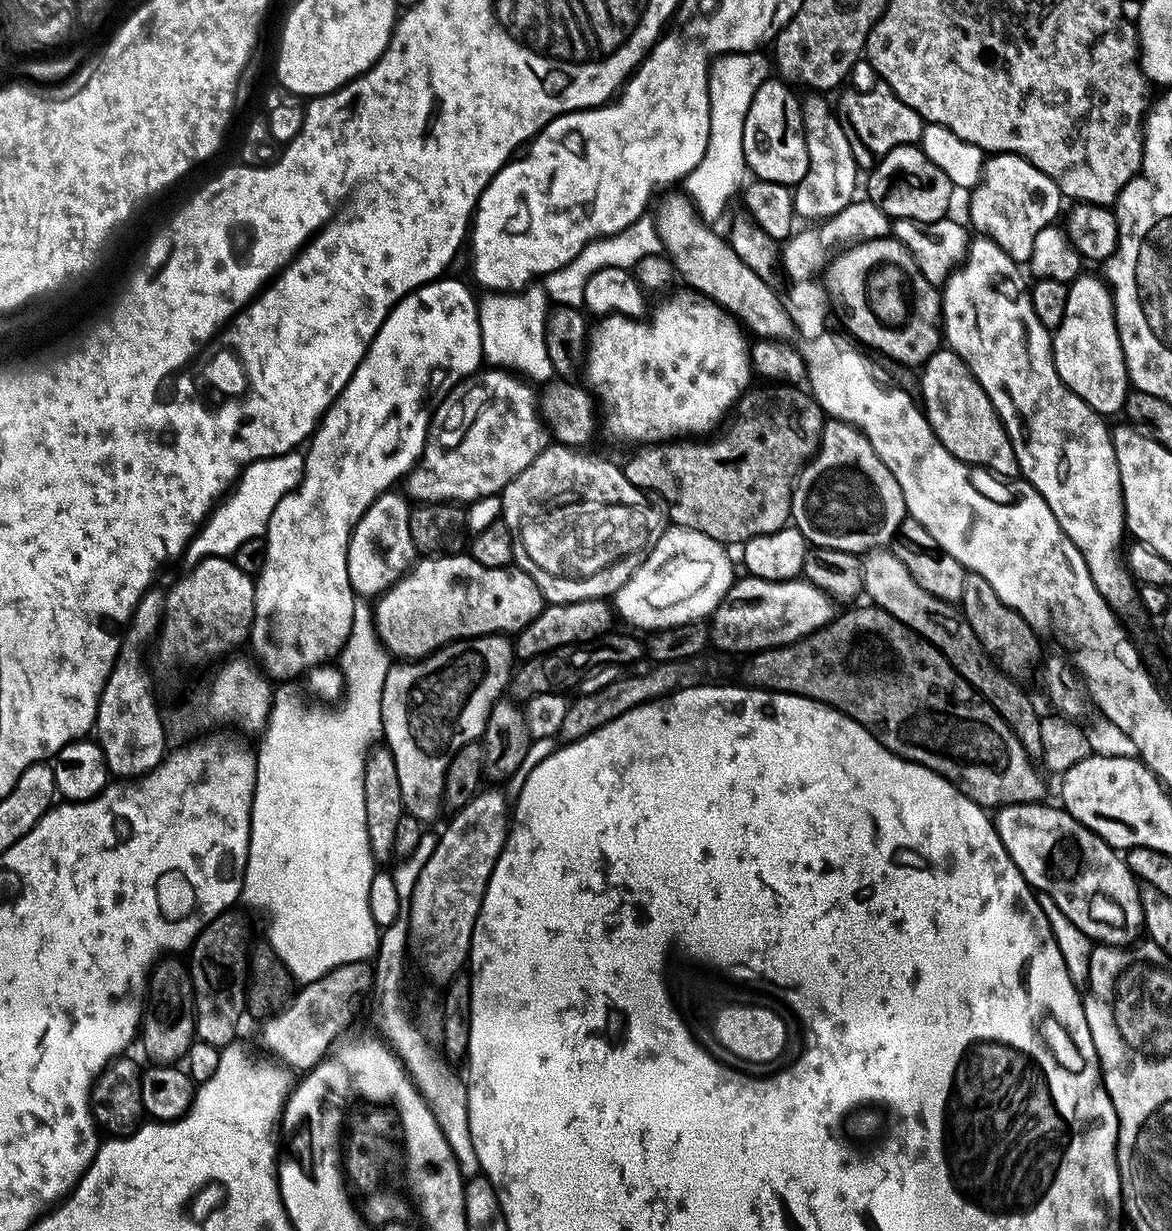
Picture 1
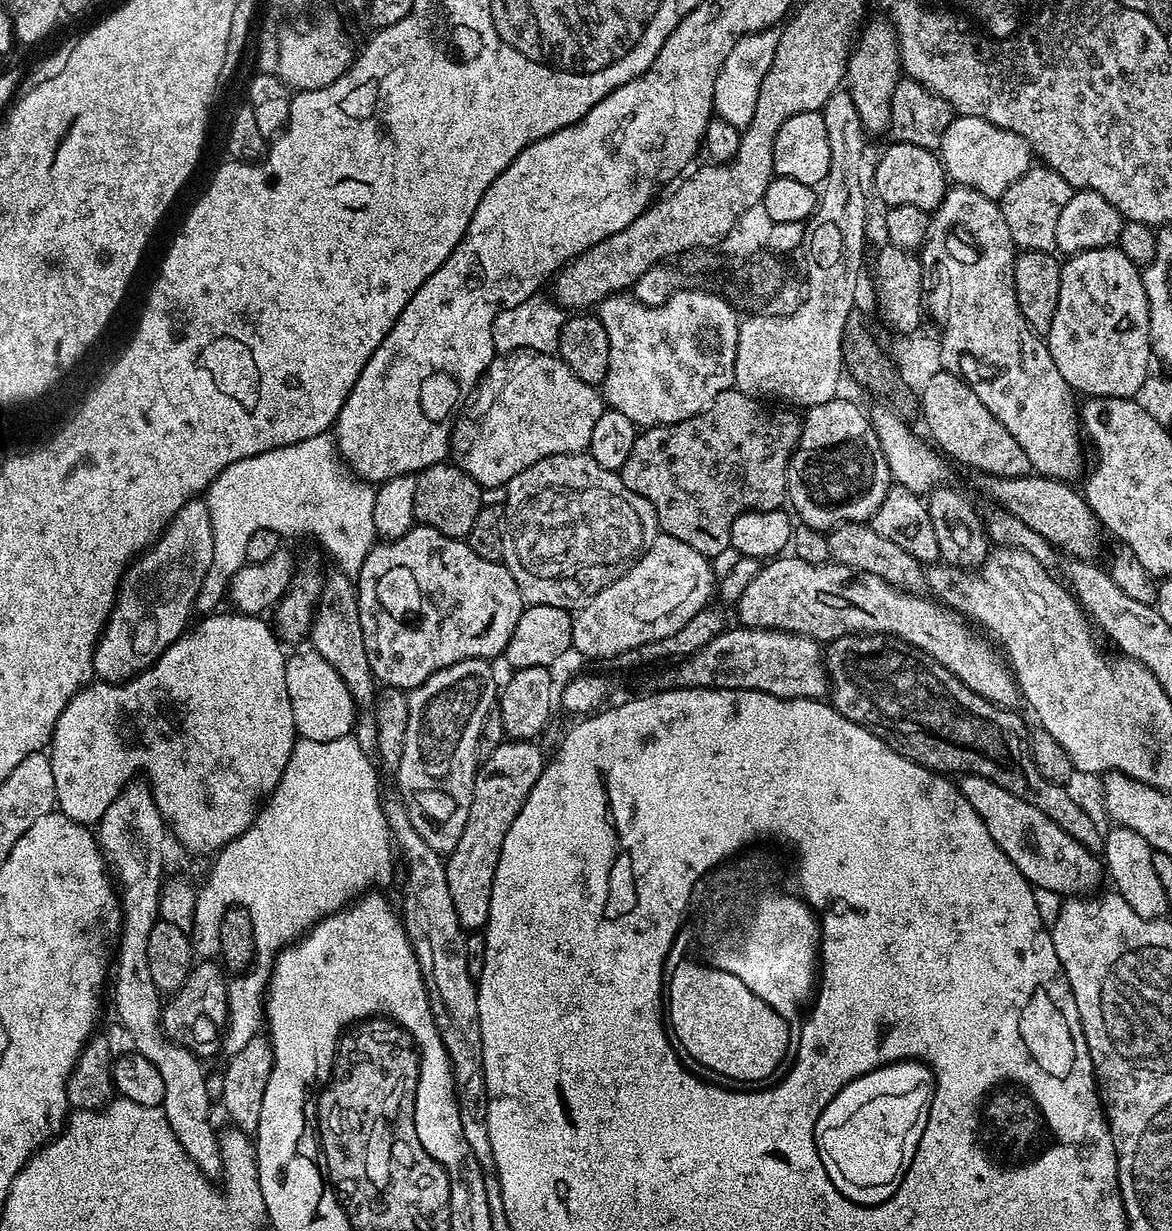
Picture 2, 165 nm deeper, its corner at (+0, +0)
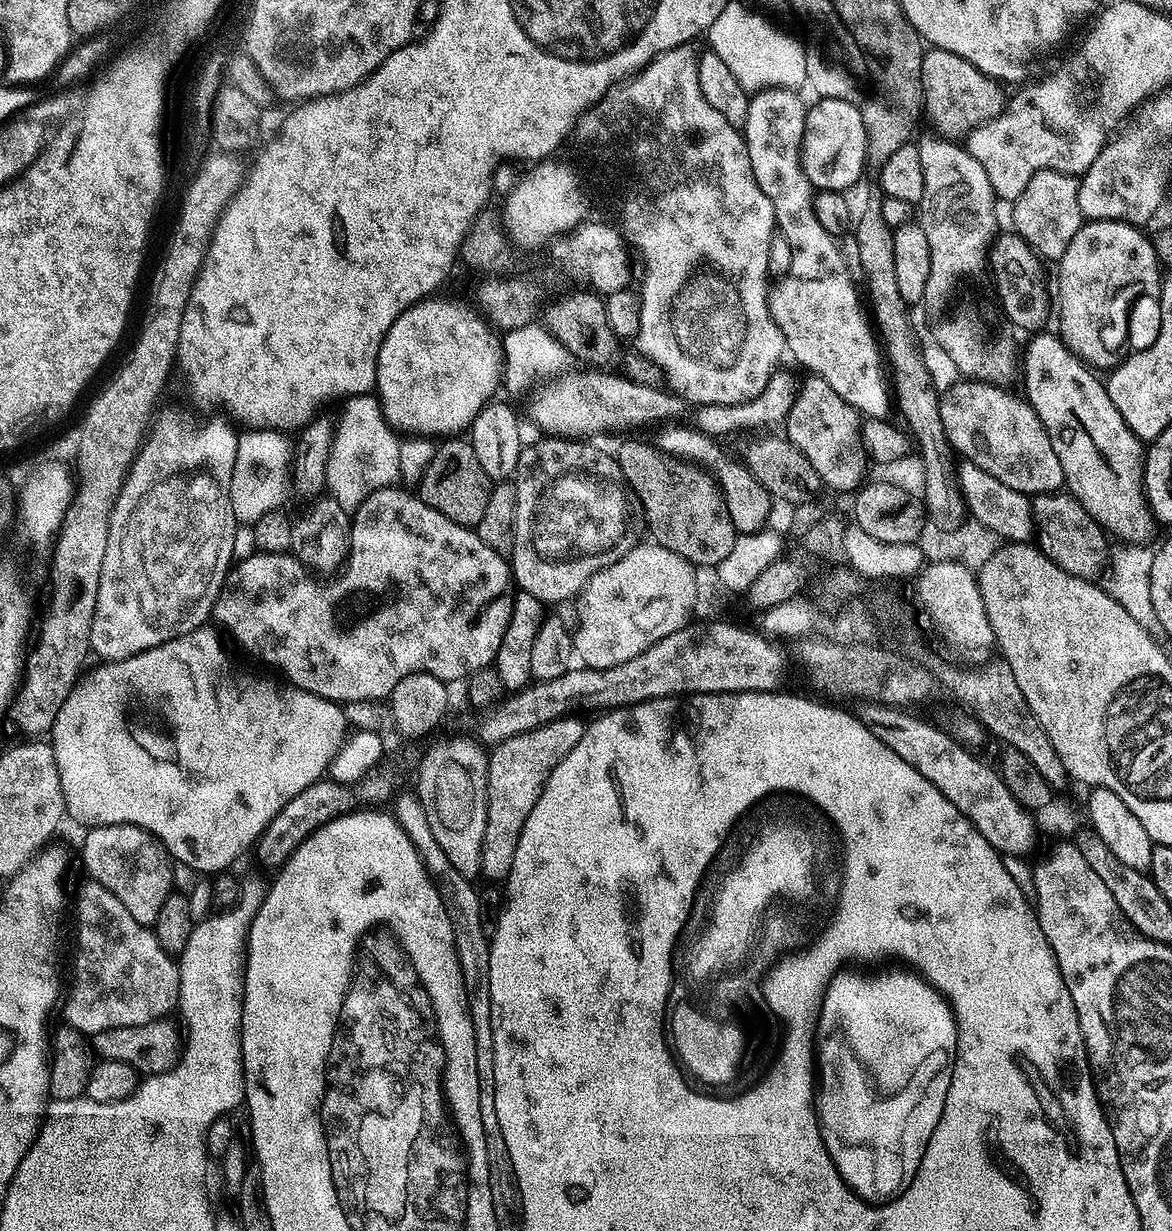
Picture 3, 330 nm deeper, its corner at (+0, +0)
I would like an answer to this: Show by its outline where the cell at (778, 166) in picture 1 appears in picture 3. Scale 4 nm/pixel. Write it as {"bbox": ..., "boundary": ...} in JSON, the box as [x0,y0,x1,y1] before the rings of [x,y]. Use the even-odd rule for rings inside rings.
{"bbox":[800,98,866,193],"boundary":[[[820,98],[804,114],[800,166],[813,189],[847,193],[866,172],[864,113],[857,105],[838,98]]]}

